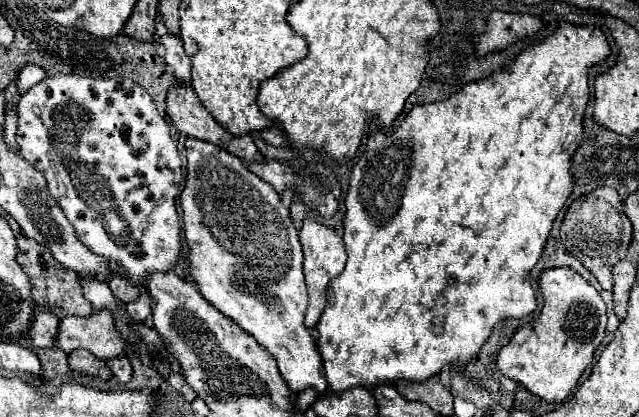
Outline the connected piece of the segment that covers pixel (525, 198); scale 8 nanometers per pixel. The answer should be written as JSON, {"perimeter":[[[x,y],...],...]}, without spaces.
{"perimeter":[[[561,22],[555,34],[551,34],[541,44],[523,50],[509,68],[497,70],[493,72],[493,76],[487,76],[485,80],[467,84],[461,92],[449,96],[443,102],[413,106],[407,114],[401,114],[387,132],[377,132],[369,136],[365,150],[353,168],[351,188],[345,200],[347,212],[343,218],[343,226],[345,226],[343,242],[347,248],[347,266],[335,280],[329,282],[327,308],[323,310],[315,326],[317,330],[315,344],[323,358],[325,376],[333,392],[343,392],[357,386],[373,390],[379,384],[395,384],[399,380],[425,382],[431,376],[441,374],[443,366],[451,366],[455,372],[461,374],[467,362],[477,356],[477,352],[481,350],[481,346],[485,344],[493,326],[499,320],[505,320],[509,316],[525,318],[537,308],[529,272],[537,264],[547,234],[551,230],[551,224],[557,218],[573,186],[569,160],[577,144],[581,144],[583,140],[581,120],[589,100],[587,70],[589,66],[603,62],[607,54],[609,54],[609,44],[597,26],[573,26],[569,22]]]}

